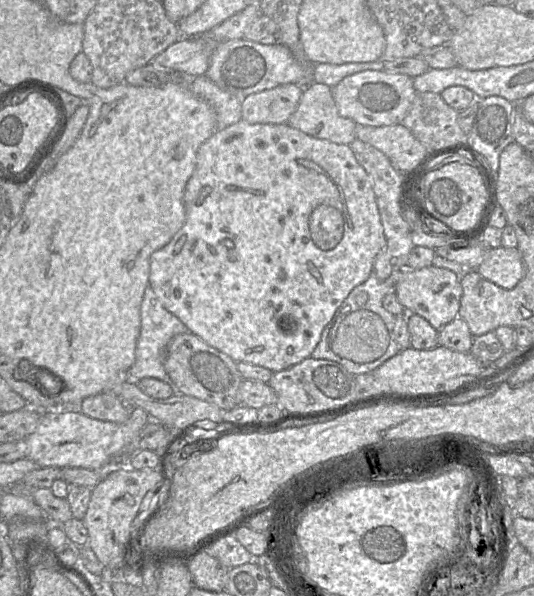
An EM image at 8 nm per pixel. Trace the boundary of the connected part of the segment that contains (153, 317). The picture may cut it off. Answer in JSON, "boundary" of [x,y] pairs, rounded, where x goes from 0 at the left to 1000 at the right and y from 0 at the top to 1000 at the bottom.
{"boundary":[[[281,477],[270,490],[262,530],[264,549],[255,577],[253,607],[240,621],[240,638],[258,641],[268,634],[290,634],[316,644],[326,653],[326,659],[331,659],[330,646],[307,619],[305,604],[318,570],[333,560],[354,557],[354,554],[333,532],[303,512]]]}

